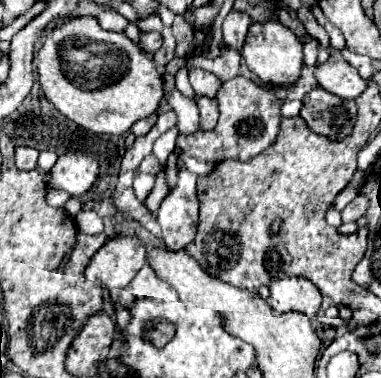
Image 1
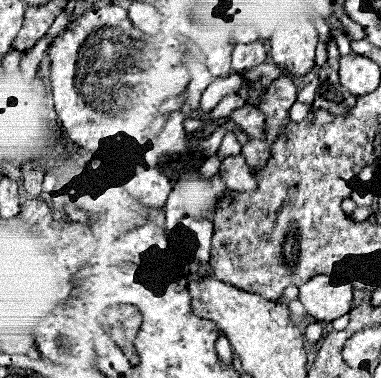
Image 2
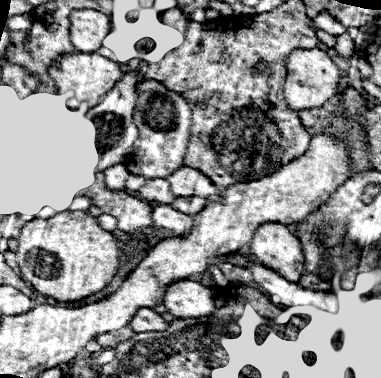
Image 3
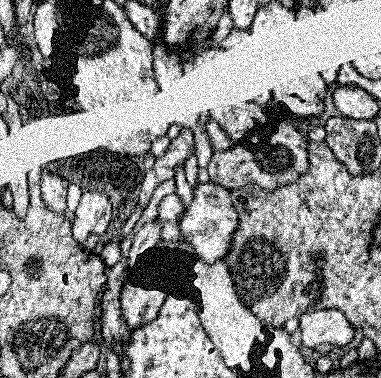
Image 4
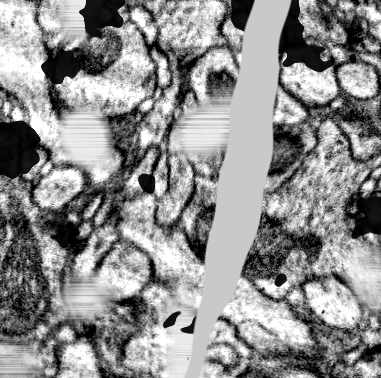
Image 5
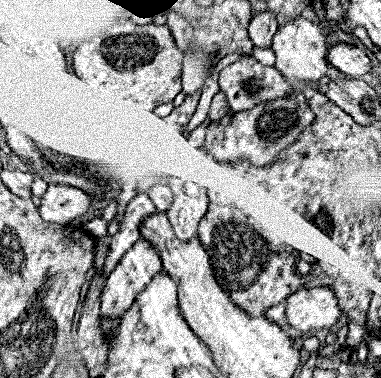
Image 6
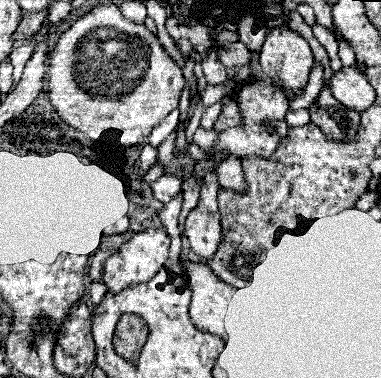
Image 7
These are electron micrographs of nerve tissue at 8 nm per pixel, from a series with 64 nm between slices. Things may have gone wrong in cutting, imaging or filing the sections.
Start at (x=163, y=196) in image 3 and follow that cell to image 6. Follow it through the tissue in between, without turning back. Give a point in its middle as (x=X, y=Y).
(x=195, y=140)

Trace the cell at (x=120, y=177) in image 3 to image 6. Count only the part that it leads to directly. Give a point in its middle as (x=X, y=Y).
(x=218, y=109)

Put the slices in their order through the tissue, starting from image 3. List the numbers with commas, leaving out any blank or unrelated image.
3, 5, 6, 4, 1, 7, 2

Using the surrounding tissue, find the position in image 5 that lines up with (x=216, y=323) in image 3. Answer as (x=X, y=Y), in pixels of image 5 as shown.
(x=28, y=219)

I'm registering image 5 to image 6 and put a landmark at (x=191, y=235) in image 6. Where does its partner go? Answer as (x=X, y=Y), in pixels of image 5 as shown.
(x=178, y=230)

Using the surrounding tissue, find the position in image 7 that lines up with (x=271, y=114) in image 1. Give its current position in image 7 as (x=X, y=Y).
(x=284, y=118)

